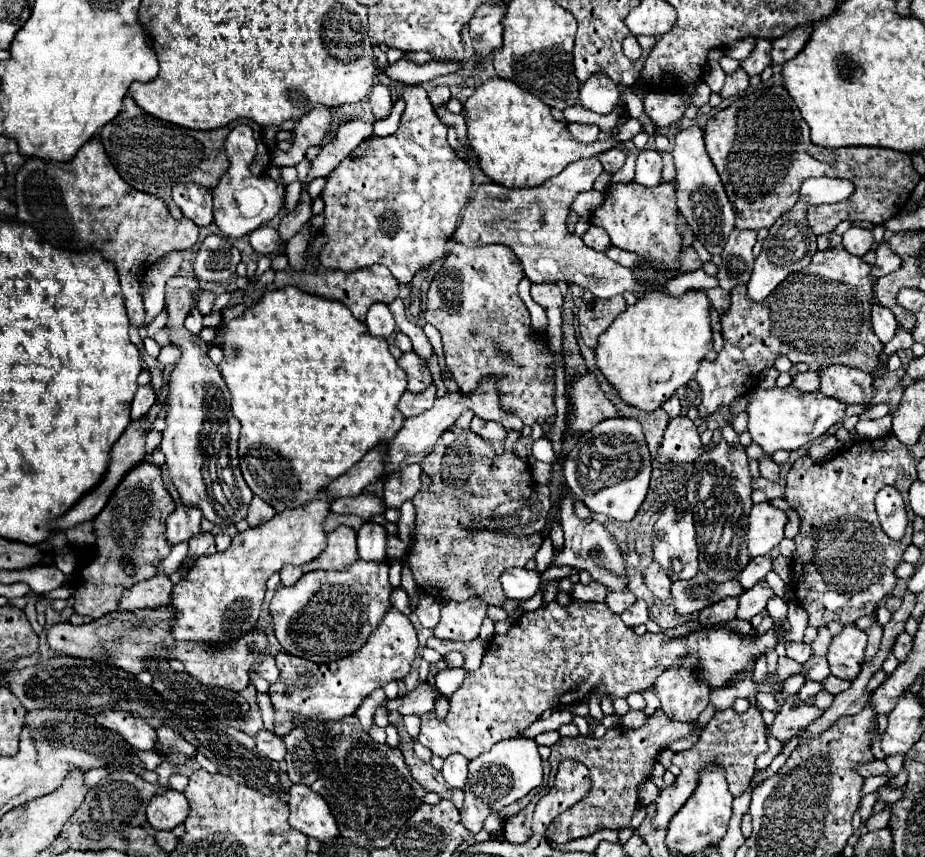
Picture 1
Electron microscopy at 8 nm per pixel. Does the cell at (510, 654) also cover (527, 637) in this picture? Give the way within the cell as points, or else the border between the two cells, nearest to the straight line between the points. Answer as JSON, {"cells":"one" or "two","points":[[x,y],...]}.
{"cells":"one","points":[[511,654]]}

